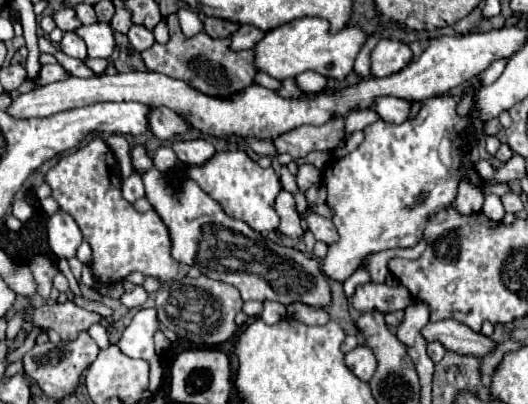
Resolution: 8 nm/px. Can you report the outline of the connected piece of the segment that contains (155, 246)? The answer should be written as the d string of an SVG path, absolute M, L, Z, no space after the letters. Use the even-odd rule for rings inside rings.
M93 138L73 154L63 156L45 174L45 182L51 186L51 196L61 210L75 218L83 238L89 242L93 250L89 268L99 282L115 284L133 272L159 272L159 278L165 282L177 276L179 264L171 256L167 226L155 210L141 214L123 198L119 162L103 138Z

